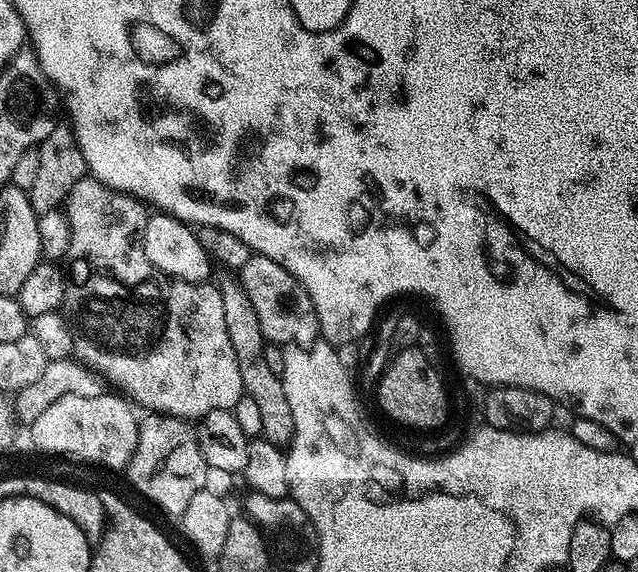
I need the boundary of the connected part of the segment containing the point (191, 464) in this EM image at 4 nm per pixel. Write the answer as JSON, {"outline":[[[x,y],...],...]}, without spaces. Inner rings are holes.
{"outline":[[[148,414],[140,420],[136,449],[126,465],[128,480],[149,500],[173,518],[183,516],[186,505],[209,483],[210,469],[202,458],[193,425],[176,416]]]}

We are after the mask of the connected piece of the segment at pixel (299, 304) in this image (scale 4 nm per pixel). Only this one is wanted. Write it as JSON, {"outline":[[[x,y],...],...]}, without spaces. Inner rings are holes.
{"outline":[[[252,255],[238,270],[238,286],[250,300],[254,314],[258,314],[258,326],[262,326],[262,334],[269,344],[291,346],[293,348],[310,348],[317,343],[320,336],[318,314],[314,310],[314,302],[310,302],[310,294],[304,287],[278,262],[265,256]]]}

